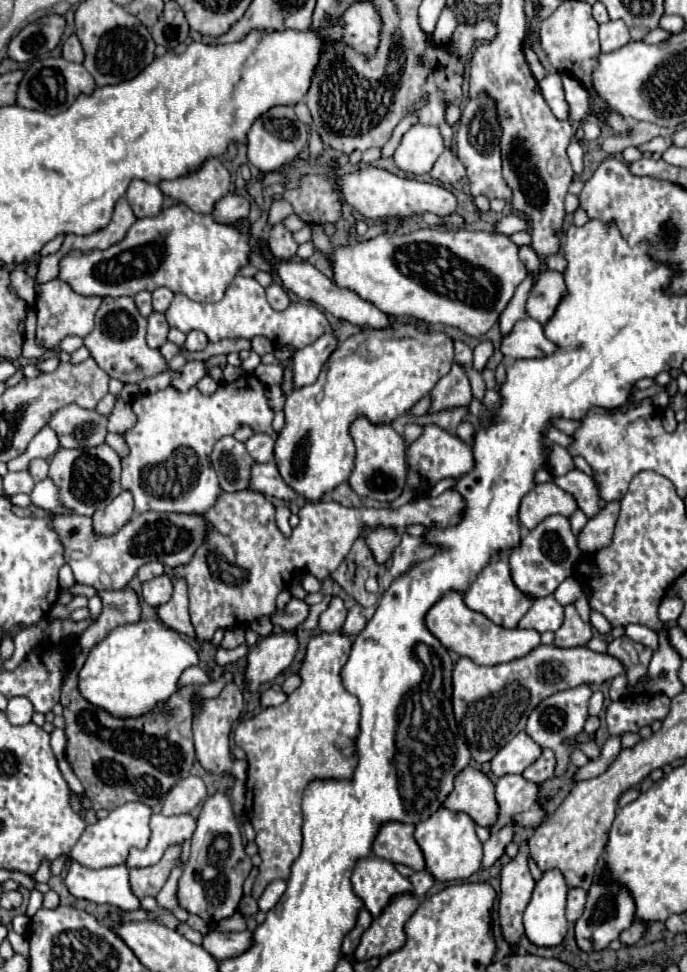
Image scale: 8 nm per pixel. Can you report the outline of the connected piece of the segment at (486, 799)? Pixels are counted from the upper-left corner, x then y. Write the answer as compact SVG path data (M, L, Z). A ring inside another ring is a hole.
M467 766L455 778L455 788L445 800L445 808L469 814L479 826L491 828L499 816L493 782L481 772Z

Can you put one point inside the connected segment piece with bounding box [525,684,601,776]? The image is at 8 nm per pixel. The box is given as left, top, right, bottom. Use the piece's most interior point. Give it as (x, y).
(560, 716)

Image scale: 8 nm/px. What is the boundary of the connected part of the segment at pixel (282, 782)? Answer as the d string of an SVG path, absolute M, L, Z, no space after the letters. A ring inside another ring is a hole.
M321 632L313 636L307 644L307 652L299 670L301 684L295 692L287 696L281 706L265 708L257 716L249 720L241 720L233 732L235 744L247 752L247 802L245 814L257 832L257 846L261 856L259 876L253 886L253 896L259 898L265 886L271 880L285 880L289 876L289 868L293 860L301 852L301 794L307 782L315 778L351 778L353 768L357 764L355 758L355 738L359 732L359 702L353 694L349 694L341 684L341 668L349 658L353 640L343 632Z

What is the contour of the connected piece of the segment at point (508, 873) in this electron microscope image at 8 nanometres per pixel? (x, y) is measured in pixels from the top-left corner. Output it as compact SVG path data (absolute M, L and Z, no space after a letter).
M527 842L519 844L517 856L501 870L501 900L499 900L499 922L505 940L515 946L525 934L521 916L531 900L535 880L529 872L529 850Z

